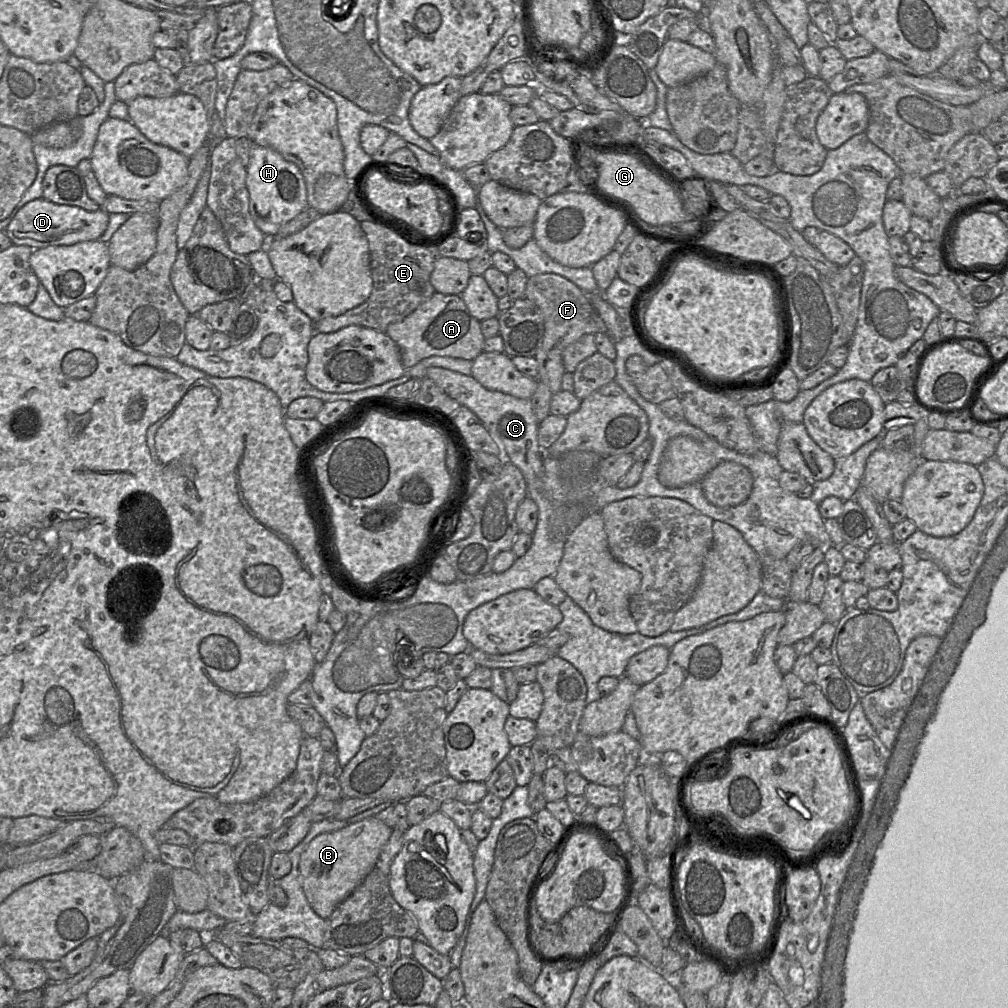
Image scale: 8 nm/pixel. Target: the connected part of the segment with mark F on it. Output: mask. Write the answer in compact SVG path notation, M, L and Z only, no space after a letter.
M554 273L529 277L524 298L533 302L543 316L544 335L535 359L538 363L538 380L554 394L562 390L562 377L566 372L563 365L563 351L583 335L595 335L604 331L603 322L591 304L589 295L568 279Z

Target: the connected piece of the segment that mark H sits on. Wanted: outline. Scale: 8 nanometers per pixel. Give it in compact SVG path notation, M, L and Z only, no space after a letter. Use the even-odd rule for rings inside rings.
M254 144L246 167L249 212L256 226L266 236L275 236L279 229L308 207L304 177L298 166L284 159L277 151Z

